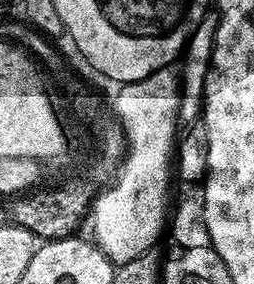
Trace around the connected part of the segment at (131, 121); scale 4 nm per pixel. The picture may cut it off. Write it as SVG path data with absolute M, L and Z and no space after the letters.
M215 21L199 22L179 61L163 66L140 82L117 89L120 91L116 94L114 113L128 138L127 158L116 182L100 191L90 209L91 241L113 264L129 262L153 249L160 233L165 233L169 225L168 181L174 178L174 151L182 130L180 117L195 110L197 113L201 105L215 31Z

